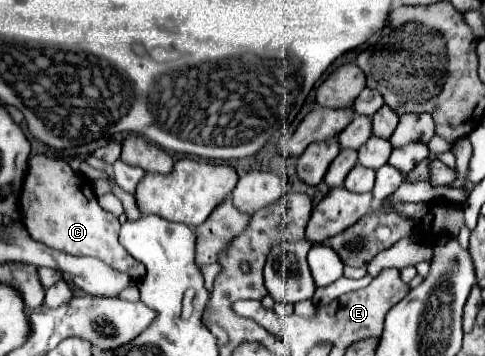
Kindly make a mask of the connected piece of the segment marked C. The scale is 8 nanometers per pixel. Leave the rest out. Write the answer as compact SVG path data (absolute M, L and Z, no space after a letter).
M34 155L34 159L30 157L28 173L20 193L20 209L24 227L34 237L34 241L70 255L98 257L112 269L118 269L134 279L142 279L146 275L144 265L136 261L118 241L120 221L98 205L90 181L84 175L72 171L66 161L50 159L46 155Z

